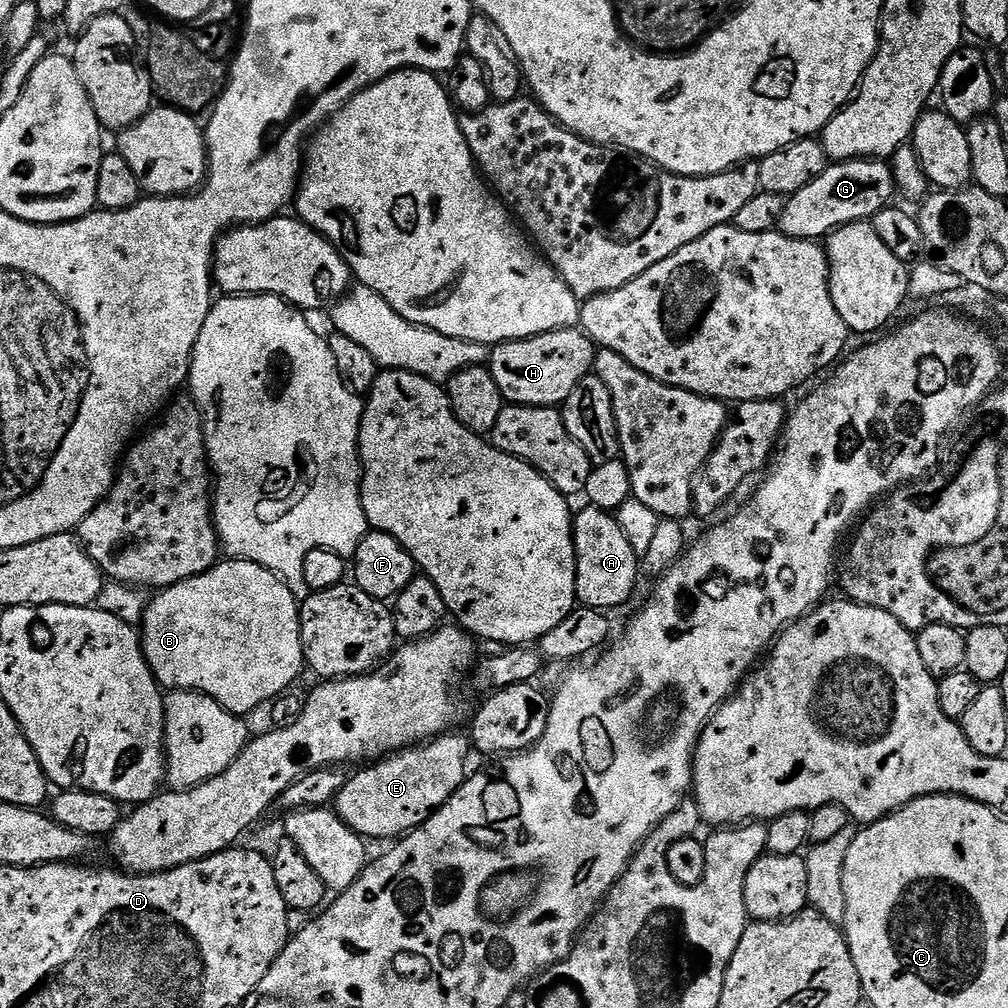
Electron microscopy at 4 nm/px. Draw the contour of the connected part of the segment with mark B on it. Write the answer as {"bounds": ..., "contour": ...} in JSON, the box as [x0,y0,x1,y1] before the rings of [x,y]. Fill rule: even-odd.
{"bounds":[142,558,305,717],"contour":[[[224,558],[217,562],[209,572],[198,574],[189,580],[178,582],[169,588],[159,589],[156,596],[147,601],[142,621],[142,643],[144,645],[144,657],[154,674],[154,678],[160,683],[161,689],[175,690],[177,692],[203,692],[205,696],[214,698],[228,712],[238,717],[247,717],[247,712],[255,710],[259,704],[280,696],[300,676],[300,671],[305,671],[304,651],[302,650],[302,634],[300,633],[300,605],[297,593],[279,576],[270,570],[258,566],[249,560],[238,560],[235,558]]]}

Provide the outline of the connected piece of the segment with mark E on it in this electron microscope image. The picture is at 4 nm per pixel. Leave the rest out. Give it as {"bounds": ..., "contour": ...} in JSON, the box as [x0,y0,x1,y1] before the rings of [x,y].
{"bounds":[335,735,469,842],"contour":[[[456,735],[437,736],[399,754],[389,755],[371,766],[361,767],[364,769],[349,775],[342,790],[338,790],[335,812],[346,826],[350,826],[350,830],[369,841],[392,842],[425,824],[428,817],[464,785],[469,771],[469,737]]]}

